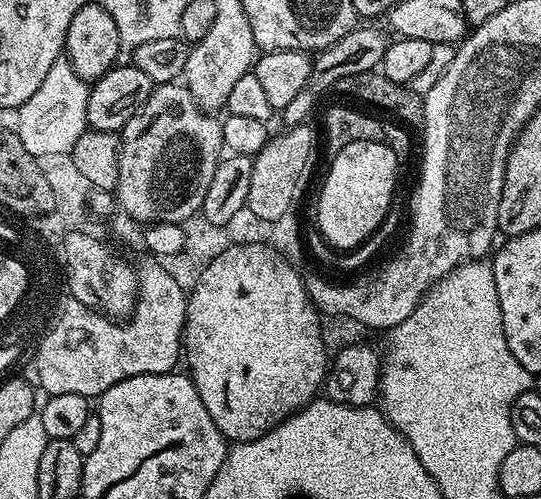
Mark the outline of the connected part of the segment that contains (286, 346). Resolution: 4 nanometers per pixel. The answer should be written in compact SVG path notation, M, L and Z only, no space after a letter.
M236 241L200 272L197 284L187 294L187 319L183 325L185 366L187 362L191 383L201 396L201 404L205 404L205 412L228 440L263 434L287 410L295 410L315 390L315 382L323 374L319 330L315 330L315 318L307 310L311 300L299 273L273 248Z

